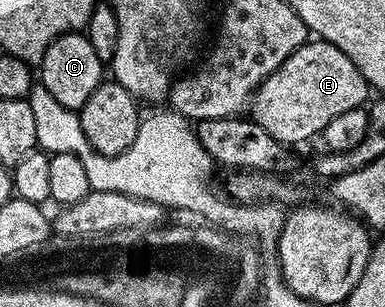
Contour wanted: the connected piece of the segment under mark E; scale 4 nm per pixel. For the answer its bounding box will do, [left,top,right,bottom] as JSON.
[249,38,369,146]

